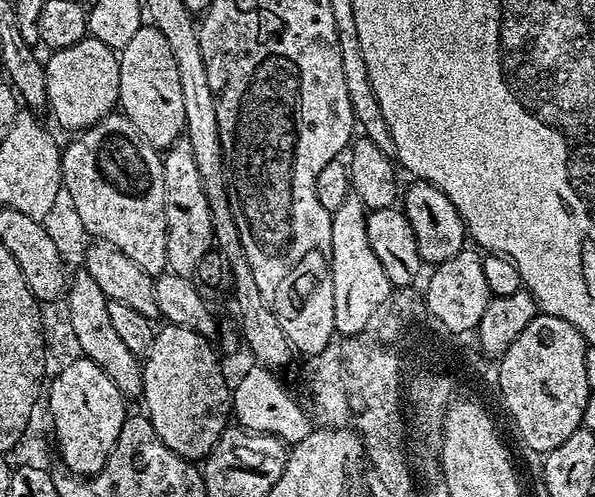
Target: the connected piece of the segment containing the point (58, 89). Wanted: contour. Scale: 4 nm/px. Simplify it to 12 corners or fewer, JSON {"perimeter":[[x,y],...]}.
{"perimeter":[[86,36],[43,63],[47,109],[83,132],[117,109],[120,60]]}

